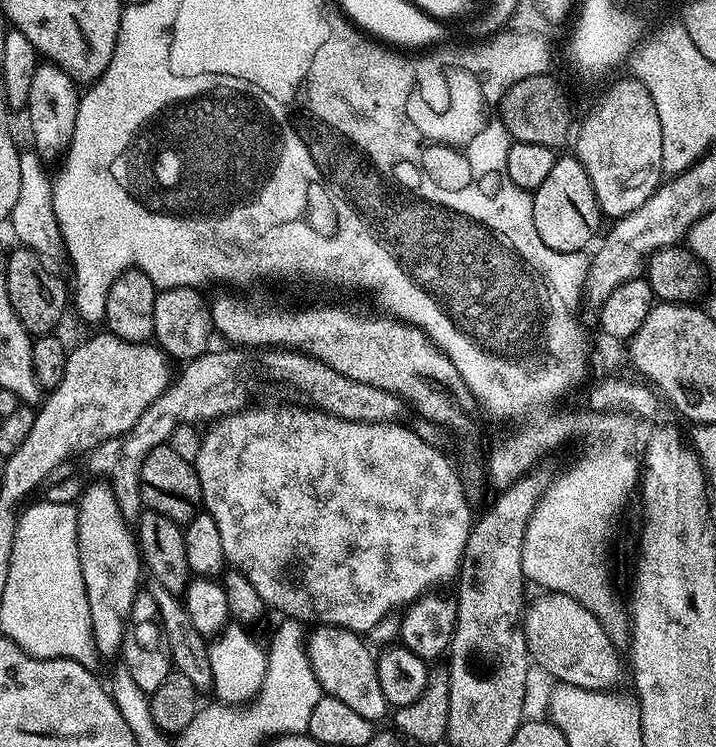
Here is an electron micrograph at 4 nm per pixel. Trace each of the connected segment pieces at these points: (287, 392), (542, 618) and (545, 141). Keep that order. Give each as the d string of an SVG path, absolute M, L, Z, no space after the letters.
M230 346L225 347L225 349L225 352L209 350L202 353L196 360L187 361L181 367L184 369L181 372L179 369L178 375L169 384L165 392L154 402L150 402L150 406L146 406L142 418L138 418L138 422L134 422L134 426L130 426L130 430L126 430L121 436L103 440L97 448L91 448L86 453L89 474L92 475L92 478L99 478L106 482L107 486L111 488L125 521L135 521L142 511L140 471L142 470L142 462L146 462L146 454L150 454L150 450L154 450L158 446L167 444L168 439L174 434L174 430L179 424L200 426L203 425L203 420L215 422L225 416L234 416L237 412L245 411L249 407L248 387L251 386L252 380L260 388L273 388L276 392L284 392L285 398L296 400L292 402L297 405L307 406L318 412L325 412L334 418L342 418L350 422L362 422L363 424L394 424L405 419L406 401L403 396L394 394L385 388L370 386L366 382L354 382L350 378L346 378L344 374L338 374L338 370L326 366L326 362L315 360L313 356L308 356L304 352L268 350L261 355L264 356L261 360L256 360L252 364L251 358L248 357L251 355L247 351L235 350Z
M560 592L540 594L524 613L524 633L529 657L544 668L560 684L579 689L605 692L615 689L622 678L622 658L619 645L609 637L599 617L573 596Z
M527 74L522 81L513 81L499 97L498 115L509 137L515 143L534 142L538 146L546 146L560 150L564 143L569 143L570 133L574 128L572 116L568 112L568 100L560 92L560 88L548 74Z

